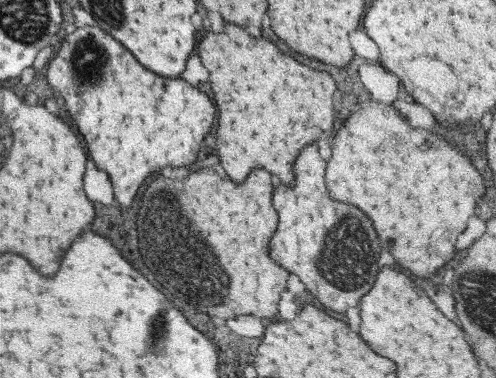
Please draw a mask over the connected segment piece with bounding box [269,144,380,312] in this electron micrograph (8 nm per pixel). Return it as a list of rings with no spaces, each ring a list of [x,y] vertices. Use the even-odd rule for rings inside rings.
[[[317,145],[306,146],[298,160],[294,162],[294,172],[296,172],[296,186],[286,188],[280,186],[274,190],[273,207],[279,214],[279,221],[274,236],[270,239],[269,255],[283,269],[289,273],[296,274],[305,289],[320,301],[327,310],[334,312],[346,312],[348,308],[358,306],[360,298],[368,294],[368,290],[374,284],[374,278],[378,274],[378,258],[380,258],[380,242],[378,236],[372,228],[372,222],[354,206],[340,204],[332,198],[328,198],[328,189],[324,184],[326,162],[322,160]]]

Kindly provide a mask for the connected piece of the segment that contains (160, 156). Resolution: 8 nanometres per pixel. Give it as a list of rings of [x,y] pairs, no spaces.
[[[96,26],[68,34],[58,54],[46,66],[47,80],[64,98],[90,158],[110,176],[122,208],[130,208],[142,182],[162,168],[198,160],[200,144],[216,120],[216,108],[204,92],[180,78],[162,78],[146,70],[118,40]]]

